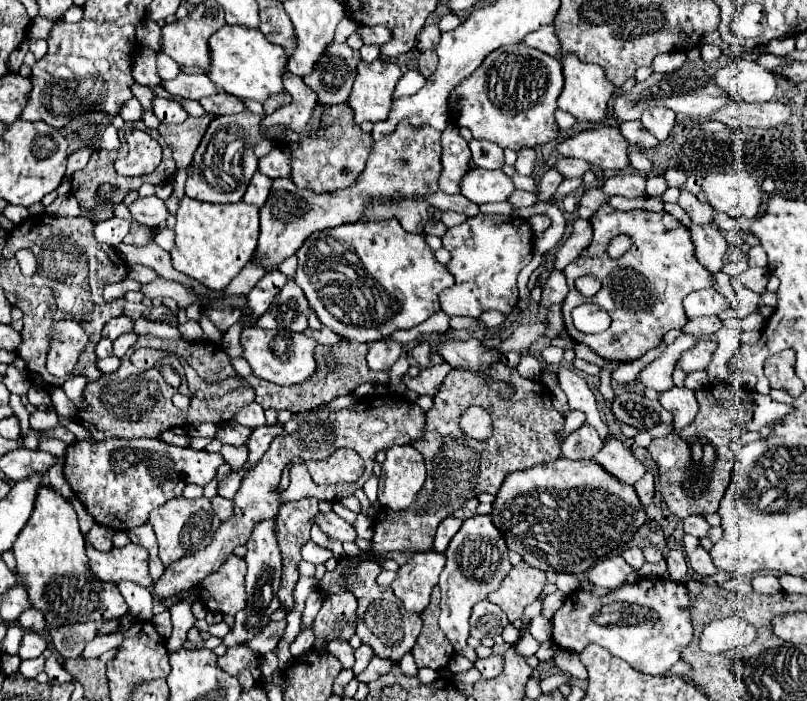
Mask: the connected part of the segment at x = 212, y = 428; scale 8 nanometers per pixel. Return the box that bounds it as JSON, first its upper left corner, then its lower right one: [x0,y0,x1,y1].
[188,423,217,437]

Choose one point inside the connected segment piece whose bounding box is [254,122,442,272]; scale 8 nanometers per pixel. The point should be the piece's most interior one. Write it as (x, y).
(406, 164)

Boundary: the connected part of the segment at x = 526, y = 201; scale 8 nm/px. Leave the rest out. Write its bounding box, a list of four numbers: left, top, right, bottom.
[508,190,538,208]

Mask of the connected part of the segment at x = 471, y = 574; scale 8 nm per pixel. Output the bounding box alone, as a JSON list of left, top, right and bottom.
[438,514,512,654]

